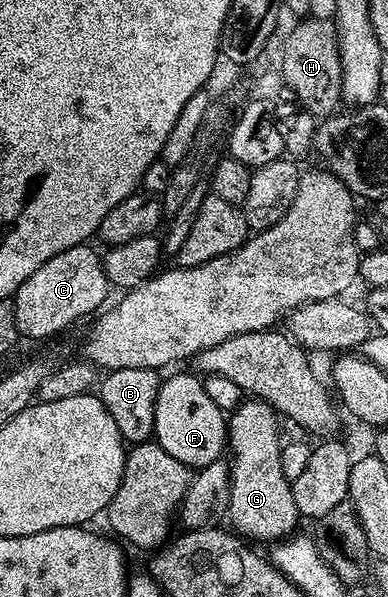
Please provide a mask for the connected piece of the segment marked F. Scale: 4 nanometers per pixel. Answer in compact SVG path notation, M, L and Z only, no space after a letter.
M174 374L159 385L153 441L180 464L201 468L223 457L228 446L228 418L204 392L202 378L191 374Z

